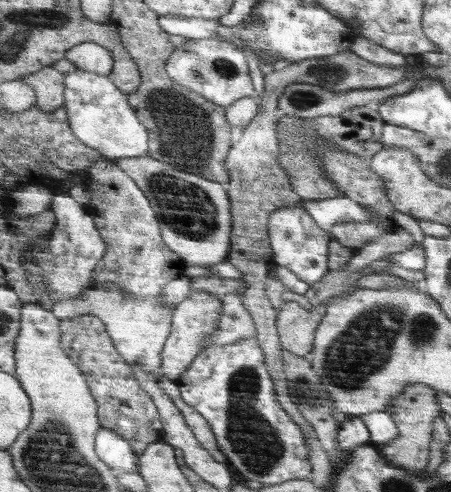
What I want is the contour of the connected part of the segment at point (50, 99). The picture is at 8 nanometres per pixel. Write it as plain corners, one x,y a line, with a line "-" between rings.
49,66
36,75
22,77
22,82
29,82
38,93
37,107
52,114
60,107
67,105
66,74
55,66

